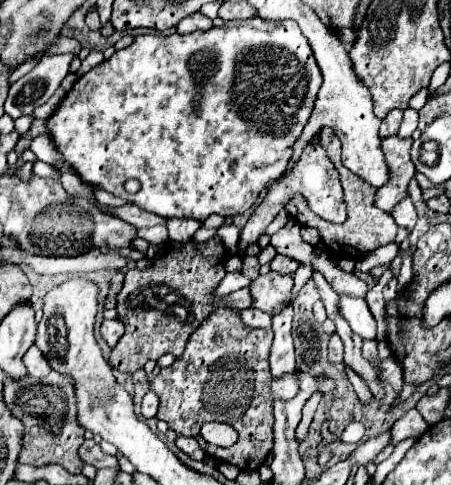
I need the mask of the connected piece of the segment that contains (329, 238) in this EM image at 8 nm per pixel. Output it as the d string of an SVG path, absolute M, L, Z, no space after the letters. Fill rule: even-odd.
M322 128L318 132L318 142L324 146L324 150L328 152L328 158L332 160L332 164L336 166L336 170L340 172L340 180L342 180L342 188L344 188L344 196L346 196L346 206L348 206L348 220L342 222L342 224L336 224L336 222L328 222L328 220L322 220L320 216L316 216L308 204L306 204L306 198L302 194L296 194L294 198L290 198L290 202L284 206L288 210L288 214L300 224L300 226L316 226L320 230L320 236L322 236L322 242L328 250L330 256L334 258L342 258L342 256L348 256L348 258L358 258L358 256L364 256L364 254L370 254L374 252L376 248L380 246L386 246L390 242L394 242L396 238L396 232L398 232L398 224L394 222L392 214L380 210L374 206L374 194L376 194L376 188L374 186L368 186L368 182L362 182L362 178L356 178L352 172L348 172L348 168L342 164L340 156L342 156L342 146L340 146L340 138L336 138L336 134L332 134L332 130L328 128Z

